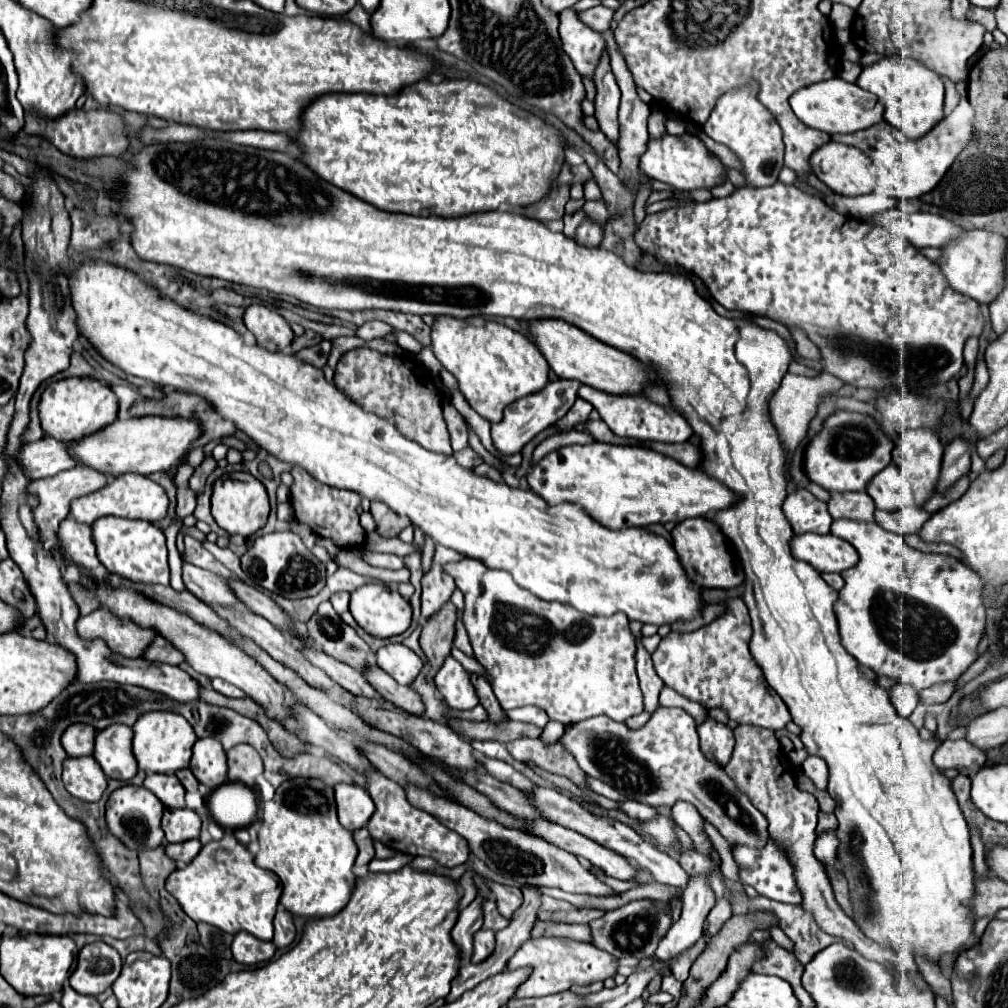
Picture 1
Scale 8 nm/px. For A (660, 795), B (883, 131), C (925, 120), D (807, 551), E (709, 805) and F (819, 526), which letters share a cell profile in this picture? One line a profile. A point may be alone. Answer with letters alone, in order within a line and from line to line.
A E
B
C
D
F

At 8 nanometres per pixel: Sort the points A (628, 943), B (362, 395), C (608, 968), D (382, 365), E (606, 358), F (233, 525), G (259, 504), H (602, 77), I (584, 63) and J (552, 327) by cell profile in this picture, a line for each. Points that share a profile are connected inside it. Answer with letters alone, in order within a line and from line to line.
A
B D
C
E J
F G
H
I

